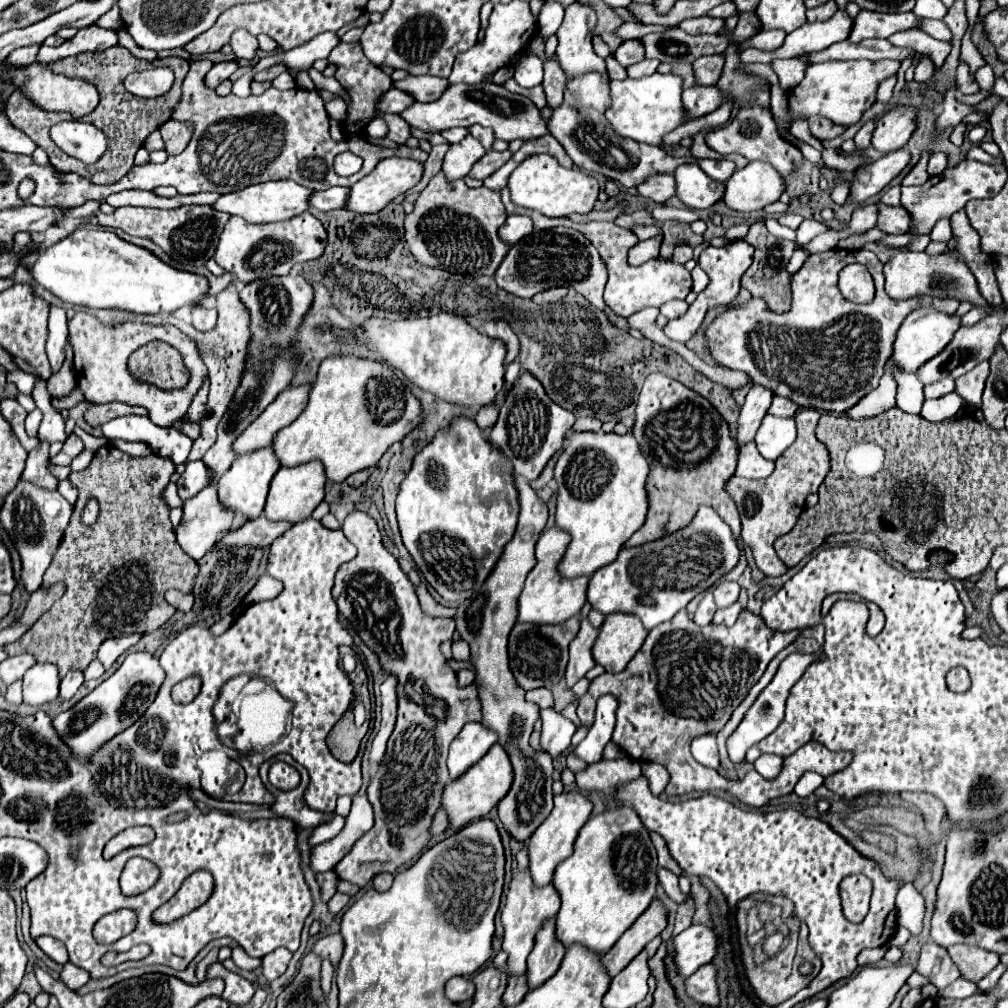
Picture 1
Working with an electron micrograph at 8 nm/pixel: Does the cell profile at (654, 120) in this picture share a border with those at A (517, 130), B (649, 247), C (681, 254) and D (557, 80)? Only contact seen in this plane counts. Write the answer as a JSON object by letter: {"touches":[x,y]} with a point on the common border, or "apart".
{"A":"apart","B":"apart","C":"apart","D":"apart"}

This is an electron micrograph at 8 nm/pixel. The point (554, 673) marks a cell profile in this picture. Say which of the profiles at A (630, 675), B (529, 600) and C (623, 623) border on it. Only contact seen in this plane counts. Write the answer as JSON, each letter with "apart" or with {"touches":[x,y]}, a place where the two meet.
{"A":"apart","B":{"touches":[546,623]},"C":"apart"}

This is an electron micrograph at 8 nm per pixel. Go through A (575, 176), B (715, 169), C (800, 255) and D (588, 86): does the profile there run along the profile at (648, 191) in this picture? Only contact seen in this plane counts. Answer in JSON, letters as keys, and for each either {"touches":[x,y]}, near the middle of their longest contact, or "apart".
{"A":"apart","B":"apart","C":"apart","D":{"touches":[650,175]}}

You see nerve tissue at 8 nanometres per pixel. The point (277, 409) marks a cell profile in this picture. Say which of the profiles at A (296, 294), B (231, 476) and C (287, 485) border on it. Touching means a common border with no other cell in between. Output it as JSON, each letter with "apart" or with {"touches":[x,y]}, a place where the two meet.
{"A":{"touches":[253,421]},"B":{"touches":[253,451]},"C":"apart"}

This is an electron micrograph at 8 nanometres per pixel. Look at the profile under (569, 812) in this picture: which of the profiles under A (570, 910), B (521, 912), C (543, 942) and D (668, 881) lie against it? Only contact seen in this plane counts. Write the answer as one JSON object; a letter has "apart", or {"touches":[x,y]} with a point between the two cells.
{"A":{"touches":[572,851]},"B":{"touches":[533,882]},"C":"apart","D":"apart"}

